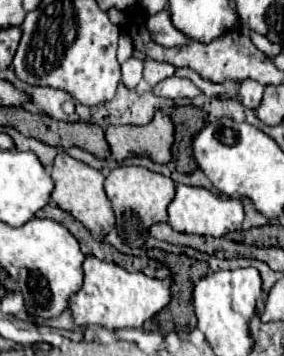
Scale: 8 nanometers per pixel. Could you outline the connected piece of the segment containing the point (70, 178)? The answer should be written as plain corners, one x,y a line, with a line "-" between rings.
59,152
55,156
55,162
53,162
51,178
55,182
55,190
51,194
51,202
57,208
63,208
65,212
69,212
91,234
95,234
99,238
105,238
113,230
115,214
113,214
113,208
111,208
111,202
107,200
107,194
103,190
105,176
99,170
95,170
95,168
75,160
75,158
71,158
67,152

